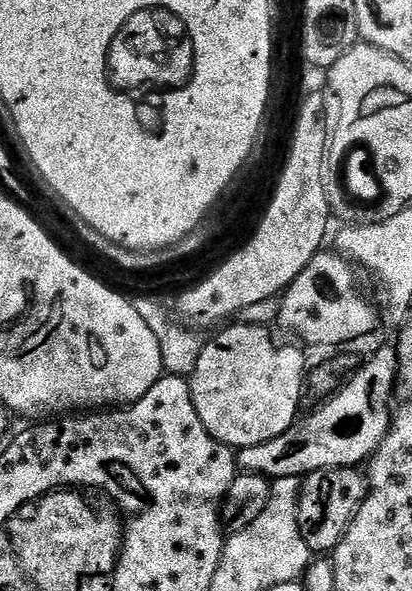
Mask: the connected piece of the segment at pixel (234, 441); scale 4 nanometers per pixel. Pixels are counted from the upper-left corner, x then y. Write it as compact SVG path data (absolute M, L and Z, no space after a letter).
M258 323L233 324L225 327L230 329L222 328L222 333L214 341L206 340L202 344L197 366L188 382L195 411L199 411L203 427L207 427L215 440L236 451L243 447L255 447L255 443L267 443L267 439L283 435L283 431L287 431L287 427L291 427L298 420L297 408L301 405L301 389L303 393L307 385L307 368L305 369L304 355L295 346L280 345Z

